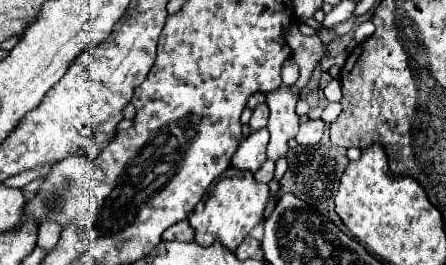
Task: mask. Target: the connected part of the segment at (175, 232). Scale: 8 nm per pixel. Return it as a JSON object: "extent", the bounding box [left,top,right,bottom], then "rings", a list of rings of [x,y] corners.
{"extent":[163,219,195,243],"rings":[[[185,219],[185,221],[179,221],[177,225],[173,225],[173,227],[169,227],[165,233],[163,233],[163,241],[167,243],[167,241],[185,241],[185,243],[189,243],[189,241],[193,241],[193,235],[195,235],[195,229],[189,225],[189,221]]]}

